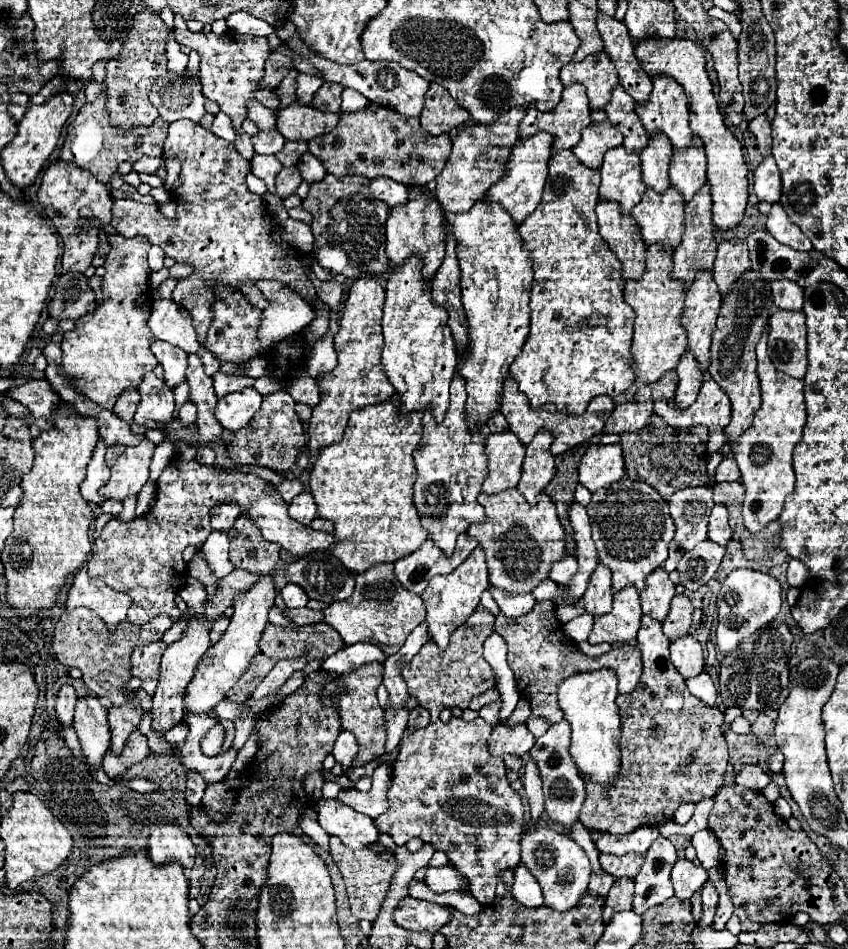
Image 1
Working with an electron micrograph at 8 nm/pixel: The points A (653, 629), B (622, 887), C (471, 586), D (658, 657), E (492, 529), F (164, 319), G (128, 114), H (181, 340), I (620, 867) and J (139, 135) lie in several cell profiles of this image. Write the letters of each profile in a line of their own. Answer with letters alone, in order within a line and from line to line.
A D
B
C
E
F H
G
I
J

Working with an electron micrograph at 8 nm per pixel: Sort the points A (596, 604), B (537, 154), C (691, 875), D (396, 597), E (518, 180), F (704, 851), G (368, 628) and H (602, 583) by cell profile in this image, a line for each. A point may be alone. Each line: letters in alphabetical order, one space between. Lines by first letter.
A H
B E
C
D G
F

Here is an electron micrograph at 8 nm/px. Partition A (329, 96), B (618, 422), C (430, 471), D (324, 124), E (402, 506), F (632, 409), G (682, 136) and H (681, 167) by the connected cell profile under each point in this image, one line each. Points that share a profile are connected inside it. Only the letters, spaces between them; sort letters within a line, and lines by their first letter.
A
B F
C
D
E
G
H

